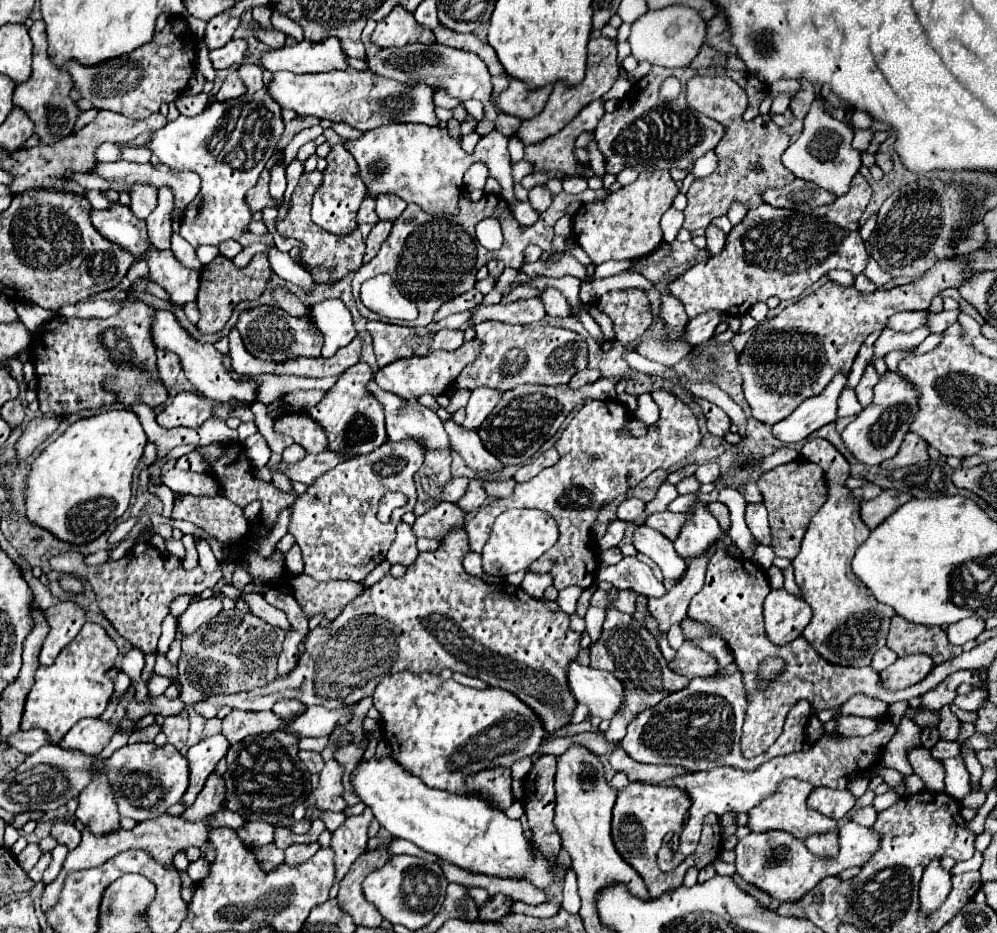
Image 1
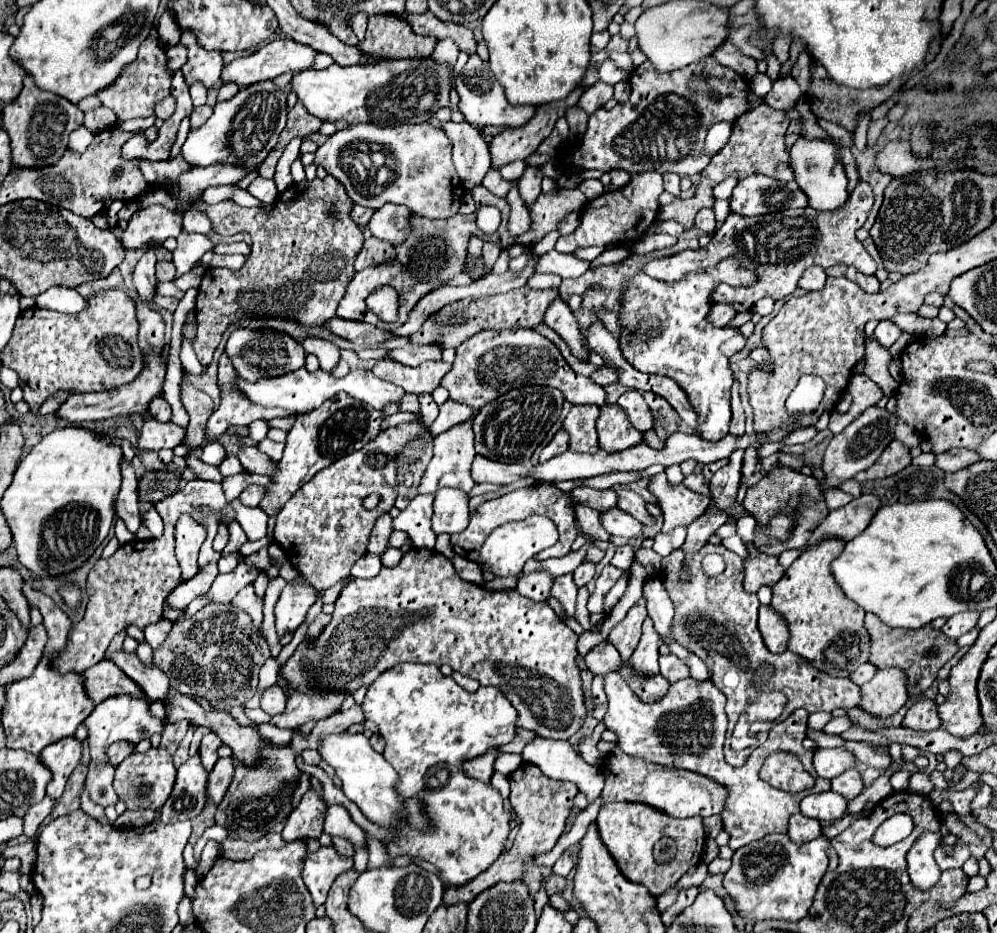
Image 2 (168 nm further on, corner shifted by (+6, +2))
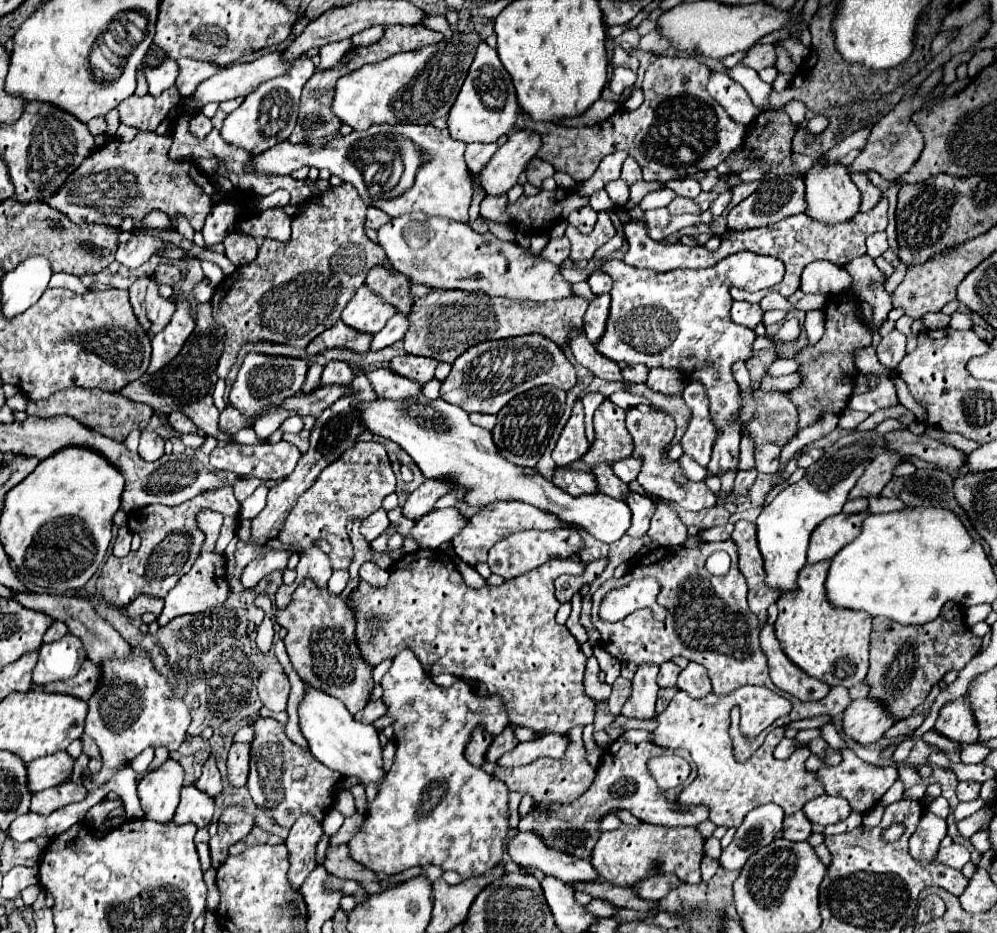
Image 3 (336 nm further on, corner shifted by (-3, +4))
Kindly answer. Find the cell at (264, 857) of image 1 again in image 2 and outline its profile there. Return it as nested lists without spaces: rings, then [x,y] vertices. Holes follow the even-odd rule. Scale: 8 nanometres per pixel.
[[[354,705],[352,709],[338,711],[332,717],[318,721],[316,727],[312,729],[312,733],[308,735],[308,739],[294,733],[290,747],[274,747],[272,743],[268,743],[268,753],[272,753],[272,765],[276,765],[276,769],[260,769],[260,771],[258,769],[244,769],[236,761],[234,781],[232,781],[228,793],[224,795],[224,801],[218,805],[218,811],[216,811],[216,817],[214,817],[216,825],[226,827],[230,839],[242,839],[242,841],[248,841],[248,843],[258,841],[276,823],[284,821],[292,811],[292,805],[290,805],[292,781],[296,781],[296,777],[300,775],[300,769],[294,763],[294,757],[298,753],[302,753],[304,749],[316,749],[316,739],[320,739],[320,733],[340,733],[340,731],[346,731],[350,725],[362,723],[362,721],[364,721],[362,707]]]

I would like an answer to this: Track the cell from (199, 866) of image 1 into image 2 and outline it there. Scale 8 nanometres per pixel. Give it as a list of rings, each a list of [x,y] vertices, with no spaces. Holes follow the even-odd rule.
[[[212,825],[204,829],[204,832],[197,843],[194,845],[194,855],[196,858],[196,865],[198,865],[201,857],[201,852],[208,840],[214,840],[216,843],[224,843],[228,839],[228,833],[224,827],[220,825]]]

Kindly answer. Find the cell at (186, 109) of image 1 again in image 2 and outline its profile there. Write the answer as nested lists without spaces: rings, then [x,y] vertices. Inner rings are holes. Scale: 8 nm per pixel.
[[[166,97],[164,101],[160,101],[156,105],[156,117],[158,119],[168,119],[172,113],[174,113],[174,101],[172,101],[172,97]]]

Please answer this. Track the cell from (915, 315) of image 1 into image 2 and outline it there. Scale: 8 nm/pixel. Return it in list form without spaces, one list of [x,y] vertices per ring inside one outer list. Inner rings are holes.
[[[880,321],[876,331],[874,331],[874,337],[878,339],[878,343],[886,349],[892,347],[892,343],[900,337],[900,329],[892,323],[892,321]]]

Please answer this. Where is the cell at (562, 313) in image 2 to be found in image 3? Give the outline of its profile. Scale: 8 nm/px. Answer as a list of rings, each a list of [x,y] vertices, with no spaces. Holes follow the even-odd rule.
[[[573,327],[571,335],[569,335],[569,347],[571,347],[577,363],[587,367],[595,377],[609,379],[609,381],[623,381],[619,365],[615,361],[611,361],[611,359],[605,359],[605,355],[601,355],[593,347],[593,343],[589,343],[589,339],[585,339],[583,329]]]

